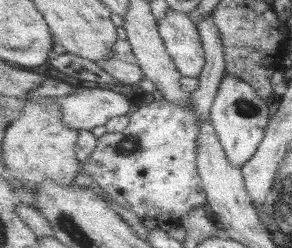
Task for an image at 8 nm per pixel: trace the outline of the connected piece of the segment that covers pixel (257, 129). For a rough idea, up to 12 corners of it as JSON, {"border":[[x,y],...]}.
{"border":[[224,74],[209,118],[227,159],[253,157],[269,102]]}

